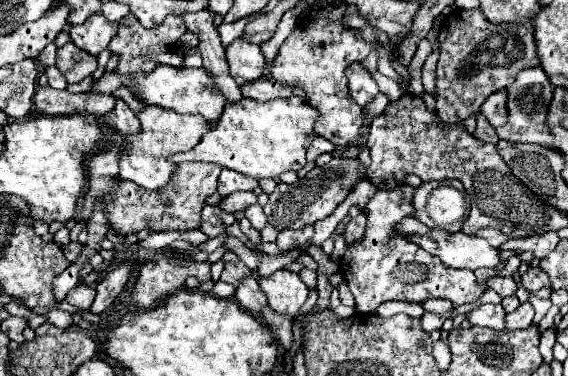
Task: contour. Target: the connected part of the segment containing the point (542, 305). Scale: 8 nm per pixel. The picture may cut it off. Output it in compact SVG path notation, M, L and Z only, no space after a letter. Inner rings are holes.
M528 296L528 302L532 302L532 308L536 310L536 316L534 316L534 324L538 324L542 320L542 316L548 312L548 308L552 306L550 300L542 300L538 296Z

